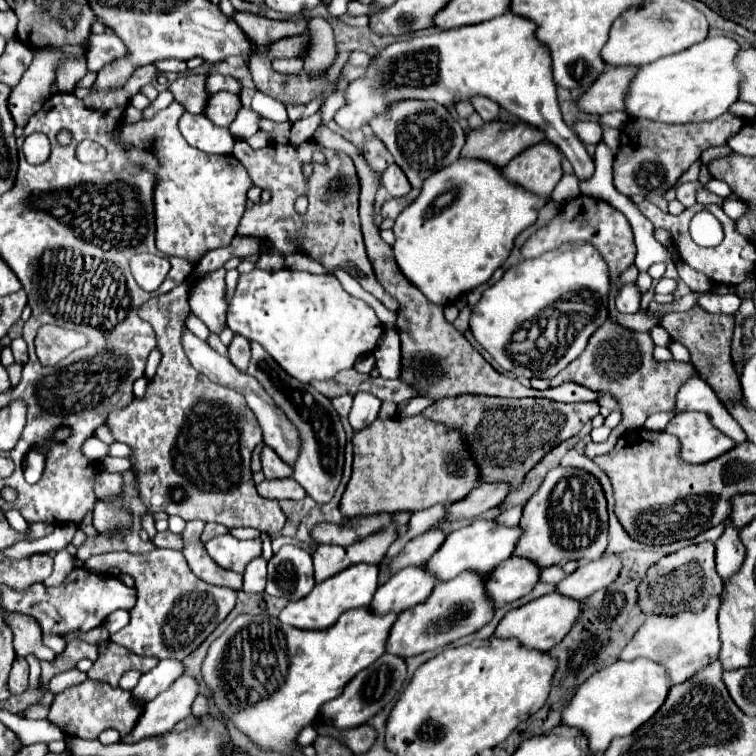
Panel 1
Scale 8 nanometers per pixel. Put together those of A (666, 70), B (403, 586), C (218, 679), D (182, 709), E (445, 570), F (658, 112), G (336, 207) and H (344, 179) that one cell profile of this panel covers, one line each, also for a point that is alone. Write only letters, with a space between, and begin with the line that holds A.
A F
B
C
D
E
G H

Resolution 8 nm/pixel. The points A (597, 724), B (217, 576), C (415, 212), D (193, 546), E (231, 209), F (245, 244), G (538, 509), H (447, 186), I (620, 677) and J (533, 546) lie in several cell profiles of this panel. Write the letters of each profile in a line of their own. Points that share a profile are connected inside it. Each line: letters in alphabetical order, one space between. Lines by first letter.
A I
B D
C H
E
F
G J

